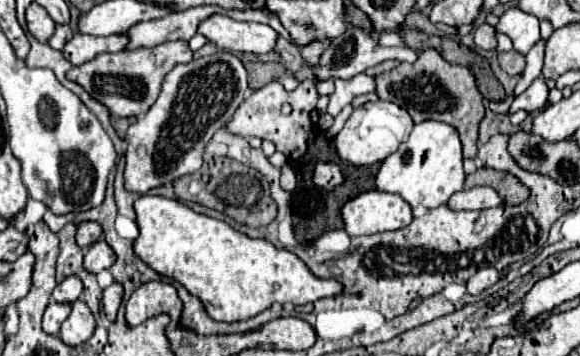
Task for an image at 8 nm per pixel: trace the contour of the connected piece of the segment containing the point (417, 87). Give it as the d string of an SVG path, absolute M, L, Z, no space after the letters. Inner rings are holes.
M425 49L419 51L415 63L401 63L393 71L377 75L375 83L377 83L377 95L385 101L391 101L407 109L415 123L433 119L453 125L461 135L463 157L465 159L477 157L479 123L485 117L485 105L481 93L475 89L475 79L471 77L471 71L467 67L451 65L435 49Z

